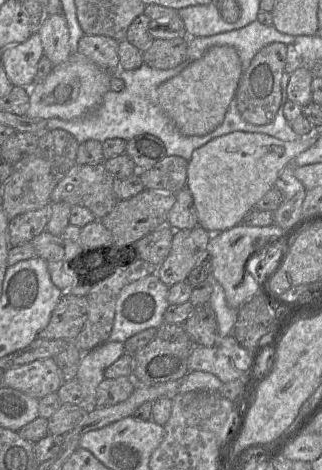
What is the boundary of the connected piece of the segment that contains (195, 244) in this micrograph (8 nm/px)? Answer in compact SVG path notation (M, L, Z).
M201 226L175 230L170 252L157 267L157 275L161 281L171 287L186 280L200 255L207 251L212 235Z

